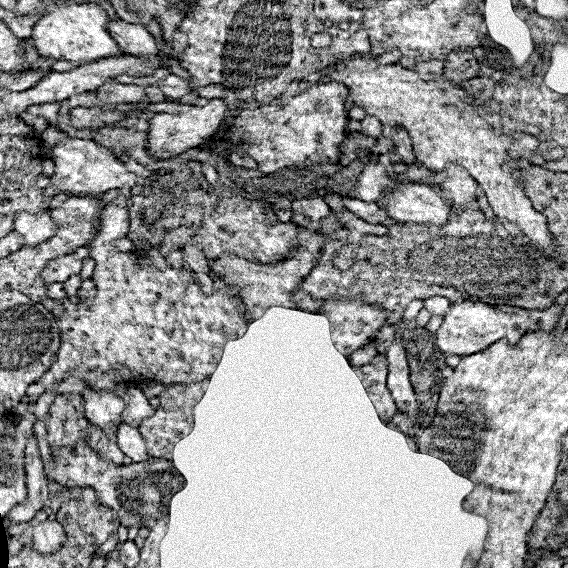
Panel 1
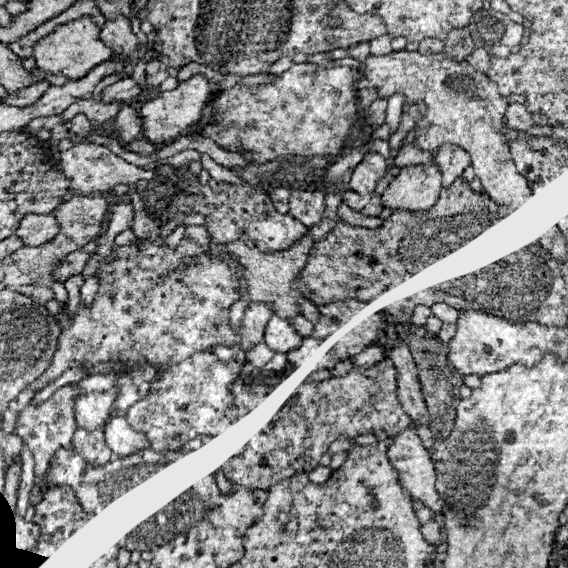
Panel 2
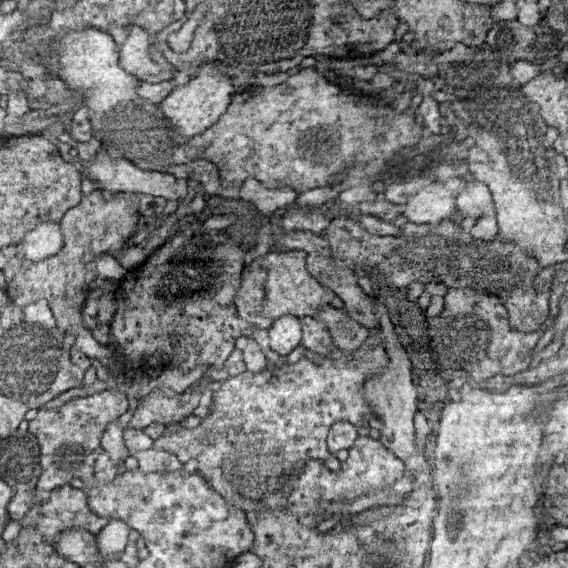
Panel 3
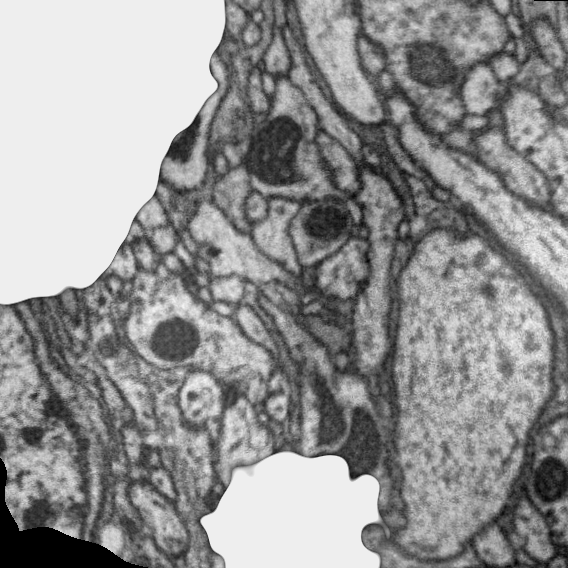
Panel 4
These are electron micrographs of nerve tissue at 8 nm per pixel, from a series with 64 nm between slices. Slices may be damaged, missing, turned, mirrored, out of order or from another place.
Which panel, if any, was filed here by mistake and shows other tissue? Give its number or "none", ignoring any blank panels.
4

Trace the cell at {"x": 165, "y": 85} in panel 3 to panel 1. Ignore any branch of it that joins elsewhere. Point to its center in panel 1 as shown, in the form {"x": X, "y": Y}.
{"x": 114, "y": 94}

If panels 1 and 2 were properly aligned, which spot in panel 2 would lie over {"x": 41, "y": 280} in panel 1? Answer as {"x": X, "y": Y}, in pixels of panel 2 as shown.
{"x": 43, "y": 280}

